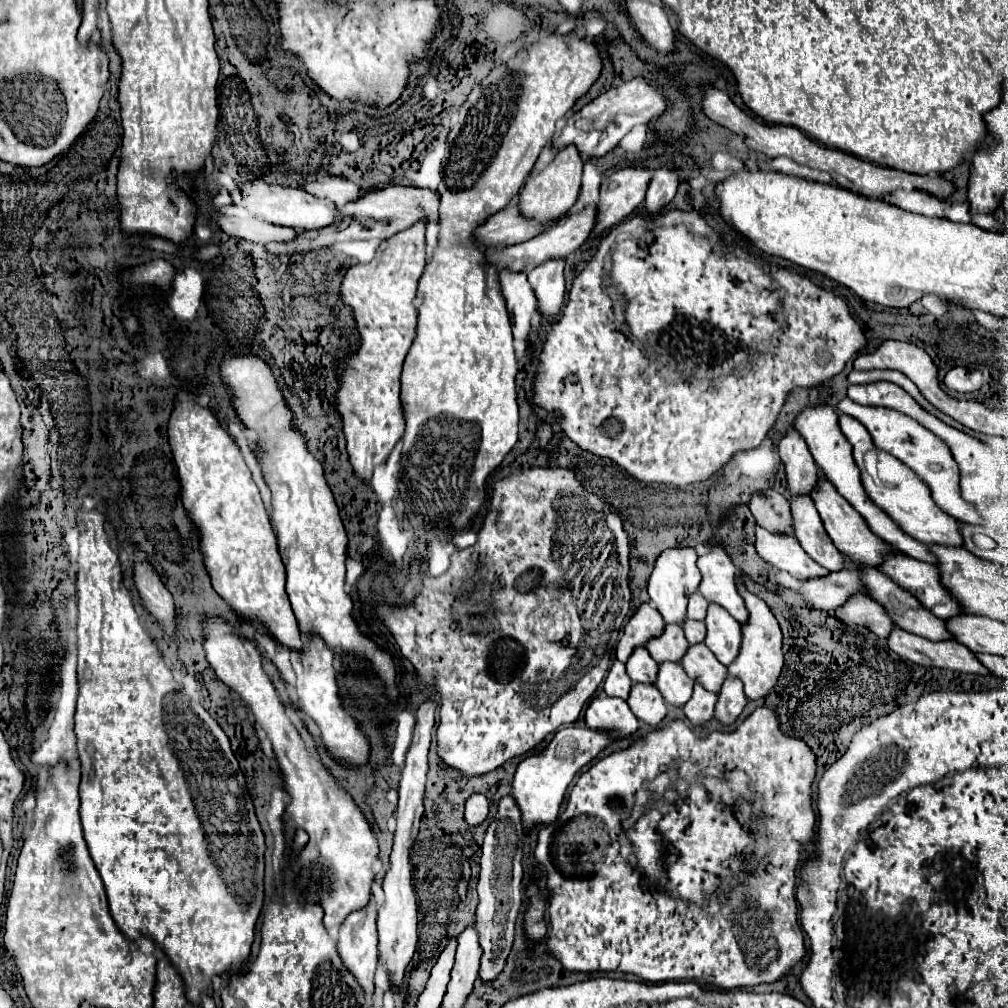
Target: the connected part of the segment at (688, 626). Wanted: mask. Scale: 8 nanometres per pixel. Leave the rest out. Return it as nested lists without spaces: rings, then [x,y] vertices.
[[[686,619],[682,623],[682,631],[684,631],[688,643],[692,643],[692,645],[704,641],[704,637],[706,637],[706,625],[702,621],[690,621],[690,619]]]

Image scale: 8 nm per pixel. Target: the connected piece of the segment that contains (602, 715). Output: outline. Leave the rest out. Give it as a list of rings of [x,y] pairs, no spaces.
[[[594,697],[586,709],[584,721],[592,729],[618,731],[618,737],[628,737],[640,727],[628,703],[612,697]]]

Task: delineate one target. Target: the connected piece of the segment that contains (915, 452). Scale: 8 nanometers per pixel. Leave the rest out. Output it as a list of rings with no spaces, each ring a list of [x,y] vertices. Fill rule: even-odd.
[[[842,399],[838,403],[838,409],[846,415],[856,417],[868,429],[874,445],[880,451],[886,451],[886,453],[894,455],[898,461],[902,461],[906,467],[910,467],[930,487],[932,499],[942,511],[946,511],[954,519],[966,521],[966,523],[980,523],[978,513],[970,507],[970,503],[966,503],[960,497],[958,465],[954,463],[954,457],[952,457],[950,449],[946,449],[946,443],[942,443],[942,439],[938,439],[934,433],[930,433],[928,429],[924,429],[922,425],[912,421],[910,417],[906,417],[898,411],[886,409],[886,407],[862,407],[862,405],[858,405],[850,399]]]

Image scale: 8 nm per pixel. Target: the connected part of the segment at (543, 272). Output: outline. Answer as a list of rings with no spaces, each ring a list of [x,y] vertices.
[[[564,259],[546,261],[528,273],[528,281],[538,297],[538,313],[542,313],[548,321],[552,321],[564,303],[566,283],[564,283]]]

